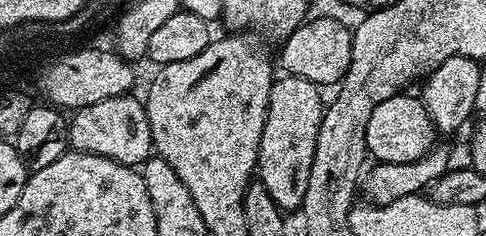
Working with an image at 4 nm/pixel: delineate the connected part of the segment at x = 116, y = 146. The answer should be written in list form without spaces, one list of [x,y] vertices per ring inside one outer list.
[[[128,94],[78,109],[69,120],[69,144],[76,152],[97,154],[132,166],[142,165],[153,152],[146,103],[135,94]]]

